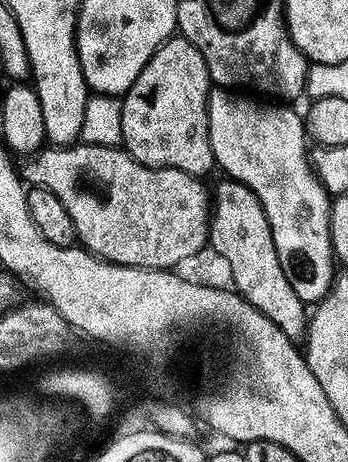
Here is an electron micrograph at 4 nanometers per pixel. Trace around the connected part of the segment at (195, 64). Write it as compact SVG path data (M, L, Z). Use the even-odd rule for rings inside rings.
M175 35L165 41L148 59L144 71L136 75L136 83L121 98L122 145L130 156L142 165L152 165L156 169L179 169L185 173L203 175L210 168L215 168L212 147L209 145L209 121L206 107L209 103L209 93L212 82L204 56L190 41L181 35Z

